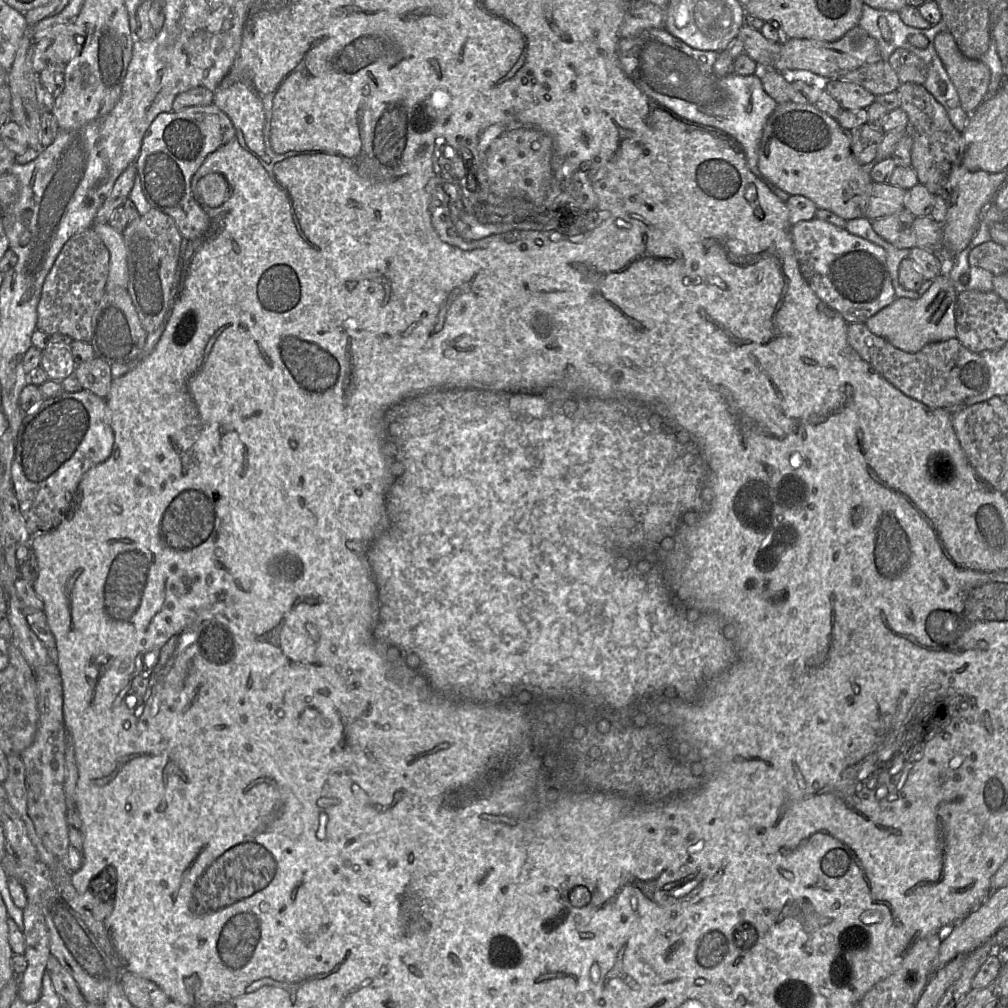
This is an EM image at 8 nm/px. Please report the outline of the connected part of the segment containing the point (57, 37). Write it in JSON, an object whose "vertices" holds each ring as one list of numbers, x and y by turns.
{"vertices":[[73,22,55,25,37,41,33,55,33,70,38,74,53,65,66,65,74,53]]}

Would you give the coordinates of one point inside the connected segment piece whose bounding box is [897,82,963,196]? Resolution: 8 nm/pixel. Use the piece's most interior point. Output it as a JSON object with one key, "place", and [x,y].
{"place":[936,142]}

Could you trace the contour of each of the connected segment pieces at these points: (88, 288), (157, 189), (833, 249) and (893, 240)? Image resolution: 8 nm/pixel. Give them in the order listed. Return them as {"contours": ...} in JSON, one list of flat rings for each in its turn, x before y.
{"contours":[[[92,227,74,234,62,247,43,283,37,305,37,329,90,343,92,315,105,293,109,267,109,251]],[[215,104,191,106,175,112,159,114,147,129,134,162,142,191,155,208,171,216,186,240,203,235,210,219,191,191,191,180,208,155,228,143,235,135,229,117]],[[816,217,792,225,791,233,803,276,815,294,826,305,839,312,848,324,865,323,897,298,887,266,886,251,882,247]],[[903,208,890,216,871,221,876,233,897,248,912,249,917,246,914,230,915,216,907,208]]]}

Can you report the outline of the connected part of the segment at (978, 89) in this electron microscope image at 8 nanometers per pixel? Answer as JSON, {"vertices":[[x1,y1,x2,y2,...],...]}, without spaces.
{"vertices":[[948,31,939,32,933,44,958,92,963,110,971,115,988,95,989,67,981,59,964,56]]}

